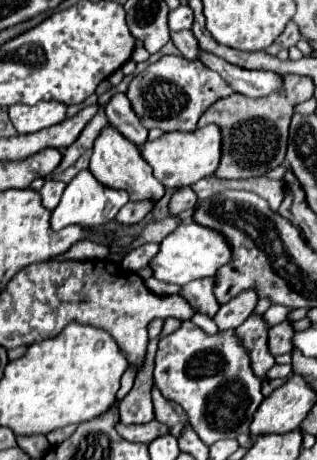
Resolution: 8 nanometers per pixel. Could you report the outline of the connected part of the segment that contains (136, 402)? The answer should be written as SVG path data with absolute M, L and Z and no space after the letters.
M154 337L148 343L148 353L142 371L136 375L132 391L120 401L120 421L124 425L142 425L154 419L152 399L150 399L150 385L152 385L152 371L154 371L154 355L160 337Z

